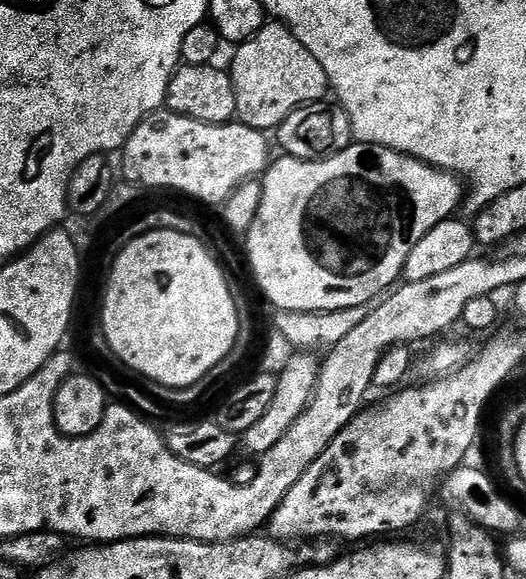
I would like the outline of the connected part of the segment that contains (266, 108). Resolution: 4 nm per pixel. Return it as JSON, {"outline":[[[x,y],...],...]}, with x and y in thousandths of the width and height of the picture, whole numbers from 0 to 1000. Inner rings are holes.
{"outline":[[[504,40],[471,71],[447,79],[437,111],[437,131],[445,143],[445,171],[449,173],[449,202],[454,214],[473,216],[477,223],[496,226],[523,226],[530,223],[534,212],[559,192],[567,192],[576,181],[599,181],[618,173],[616,166],[625,166],[627,149],[620,123],[612,123],[612,109],[567,74],[553,54],[542,43],[530,40]]]}

